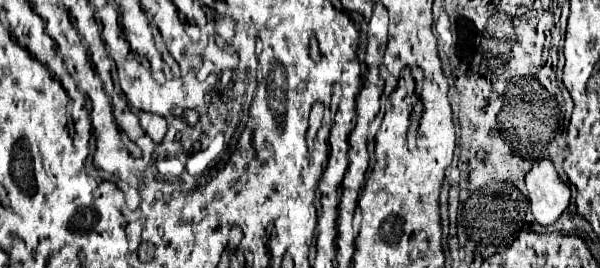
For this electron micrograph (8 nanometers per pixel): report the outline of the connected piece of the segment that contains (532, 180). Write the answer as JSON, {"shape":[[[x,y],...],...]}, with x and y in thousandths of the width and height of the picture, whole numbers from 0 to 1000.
{"shape":[[[907,590],[877,649],[880,754],[897,836],[917,843],[950,761],[950,701],[930,657],[923,604]]]}

